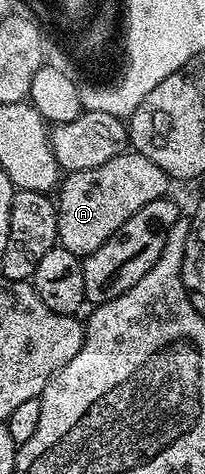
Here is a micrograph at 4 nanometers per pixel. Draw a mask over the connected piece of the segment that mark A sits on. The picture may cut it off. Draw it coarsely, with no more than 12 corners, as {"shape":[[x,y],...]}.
{"shape":[[133,151],[66,173],[58,245],[88,256],[163,200],[171,178]]}

